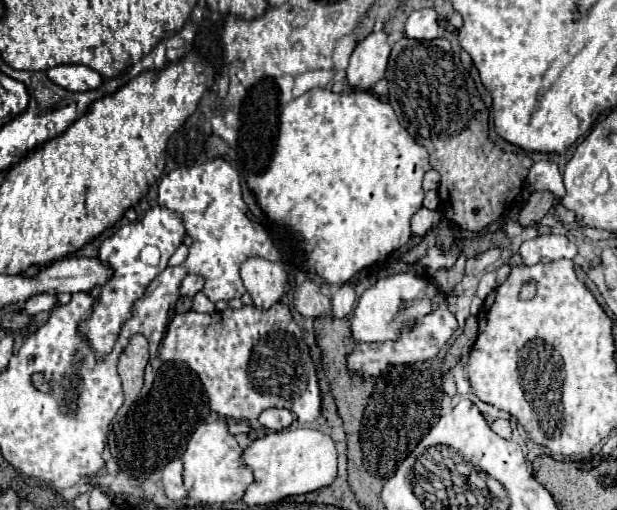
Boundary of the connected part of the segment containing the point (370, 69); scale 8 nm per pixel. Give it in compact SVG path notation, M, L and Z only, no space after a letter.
M385 31L371 33L363 41L359 41L347 67L349 87L363 91L373 89L373 85L385 75L389 55L391 45L387 43Z

